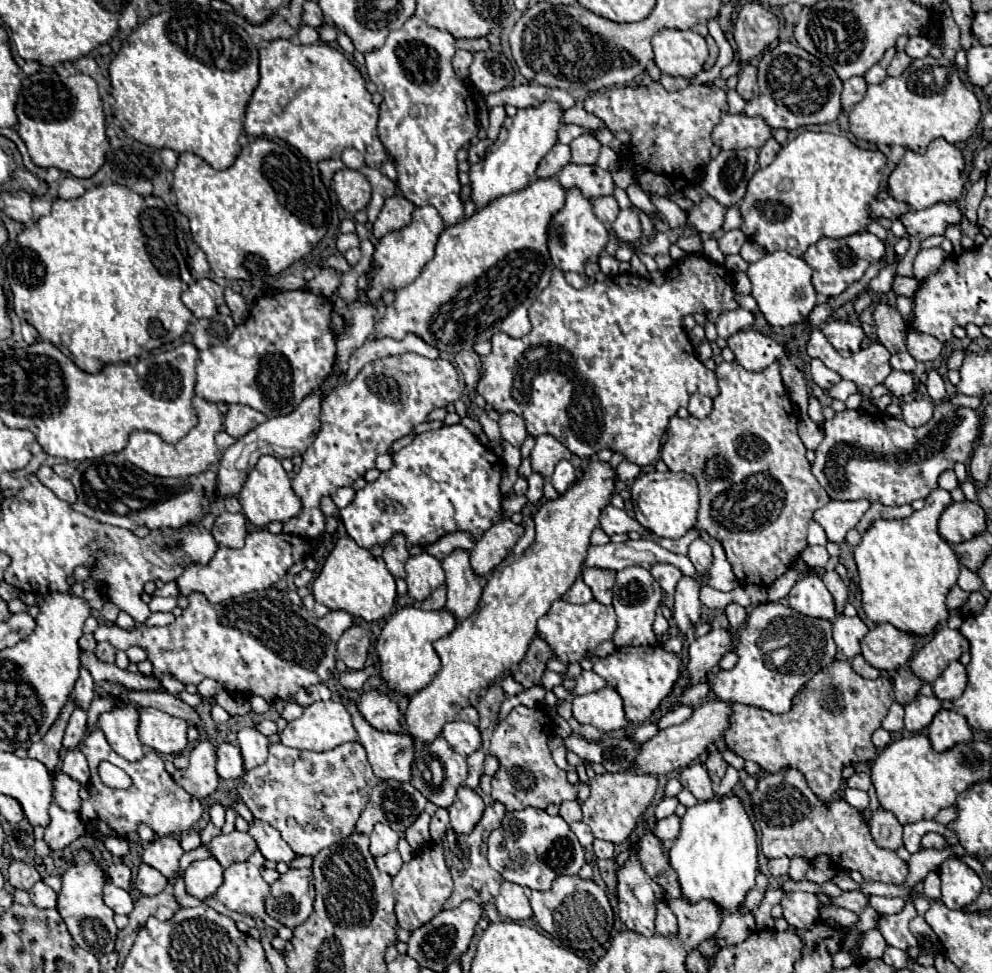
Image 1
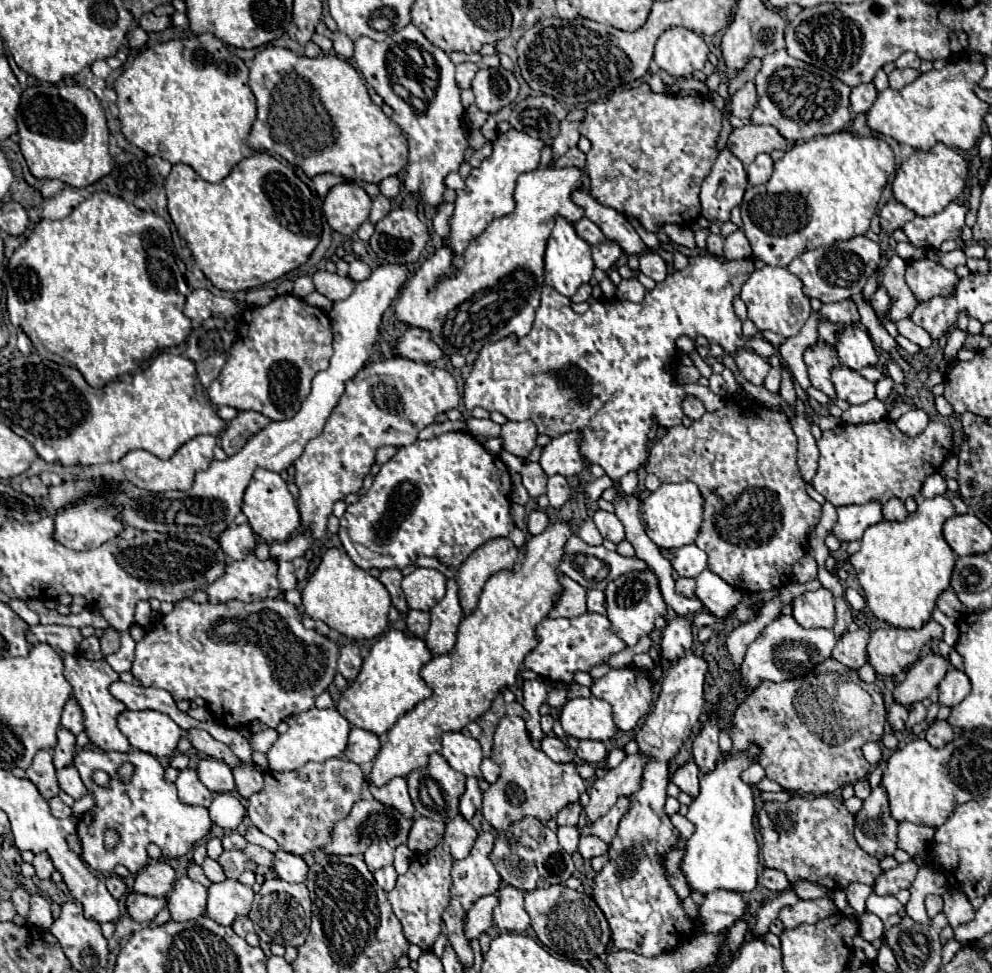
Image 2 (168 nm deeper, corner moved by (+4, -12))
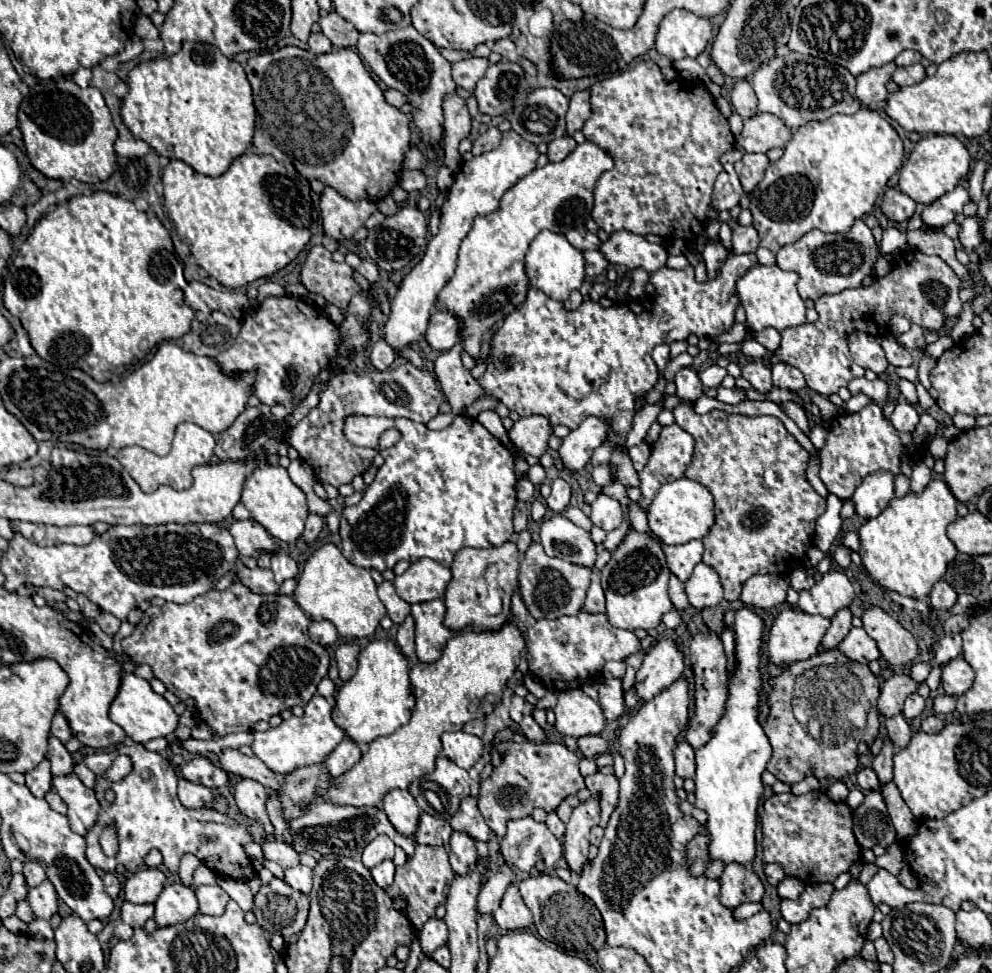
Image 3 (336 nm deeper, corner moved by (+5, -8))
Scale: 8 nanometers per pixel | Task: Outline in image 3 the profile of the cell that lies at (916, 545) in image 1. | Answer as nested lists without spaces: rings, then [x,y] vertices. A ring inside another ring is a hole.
[[[934,478],[922,494],[906,494],[904,498],[894,498],[890,502],[890,506],[876,518],[872,520],[866,520],[860,528],[860,558],[862,558],[862,564],[868,572],[868,576],[882,588],[888,588],[888,590],[894,590],[902,596],[908,596],[908,598],[914,598],[914,600],[924,600],[928,598],[932,586],[936,582],[940,582],[946,574],[946,568],[948,568],[948,562],[950,558],[956,556],[956,546],[950,542],[950,538],[946,536],[946,526],[950,522],[954,522],[958,518],[956,514],[956,504],[958,500],[952,496],[952,492],[948,490],[948,486]]]

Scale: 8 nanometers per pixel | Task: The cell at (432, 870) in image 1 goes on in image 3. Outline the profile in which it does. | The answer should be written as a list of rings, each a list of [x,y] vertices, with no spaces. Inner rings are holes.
[[[416,846],[414,856],[402,866],[396,868],[396,880],[392,886],[386,888],[386,896],[390,900],[402,900],[406,902],[406,918],[414,932],[420,932],[420,928],[436,916],[436,908],[446,902],[450,882],[454,880],[454,870],[448,862],[448,852],[444,846]]]

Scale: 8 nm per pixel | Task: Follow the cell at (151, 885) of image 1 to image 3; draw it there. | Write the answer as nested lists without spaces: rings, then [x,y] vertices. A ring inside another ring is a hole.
[[[124,902],[120,918],[122,918],[122,922],[130,924],[132,928],[142,928],[144,922],[152,914],[154,914],[154,904],[132,904],[132,902]]]

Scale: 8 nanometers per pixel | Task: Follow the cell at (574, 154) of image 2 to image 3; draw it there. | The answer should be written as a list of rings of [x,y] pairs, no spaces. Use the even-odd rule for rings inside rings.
[[[562,136],[562,138],[556,138],[548,144],[548,158],[550,162],[560,162],[564,160],[572,150],[576,148],[576,142],[572,136]]]

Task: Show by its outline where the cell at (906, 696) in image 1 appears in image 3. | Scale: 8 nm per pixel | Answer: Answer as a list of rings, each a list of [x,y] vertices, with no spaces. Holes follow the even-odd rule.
[[[896,714],[896,716],[888,718],[886,720],[886,730],[888,730],[888,736],[890,736],[890,740],[894,742],[896,748],[904,748],[910,742],[910,738],[912,738],[910,726],[906,724],[902,714]]]

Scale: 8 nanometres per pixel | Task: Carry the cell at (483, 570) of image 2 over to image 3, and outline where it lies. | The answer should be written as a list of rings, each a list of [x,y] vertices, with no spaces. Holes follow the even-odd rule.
[[[514,542],[496,548],[462,548],[452,562],[452,580],[446,588],[446,620],[450,630],[472,626],[476,630],[496,630],[510,616],[510,596],[518,586],[520,554]]]

